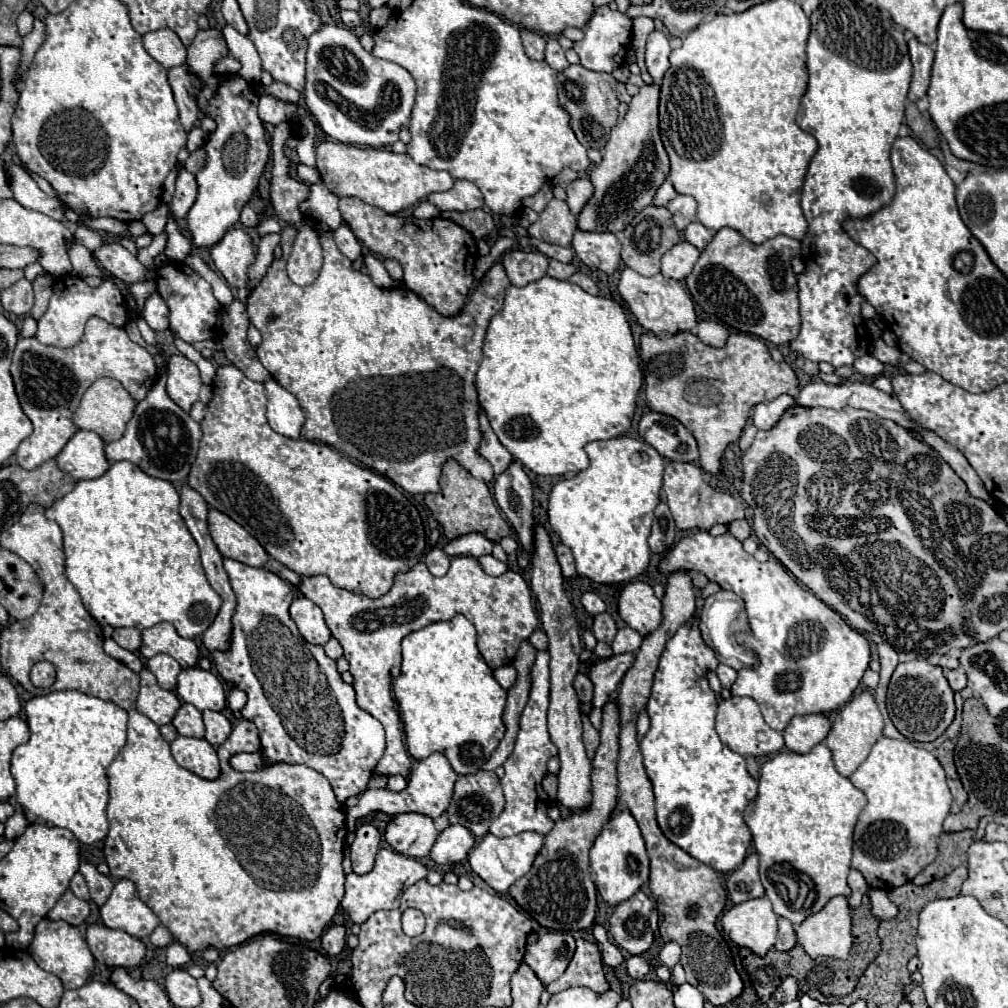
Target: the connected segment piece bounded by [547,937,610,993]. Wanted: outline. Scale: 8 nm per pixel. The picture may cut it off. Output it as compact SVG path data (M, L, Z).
M577 937L577 951L567 967L567 973L561 979L549 983L547 991L559 993L559 991L575 987L575 985L589 987L597 993L604 993L610 989L605 973L603 973L603 963L601 963L597 945L583 937Z

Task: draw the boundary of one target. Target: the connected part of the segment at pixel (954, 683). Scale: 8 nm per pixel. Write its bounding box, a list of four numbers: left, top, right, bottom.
[945,669,967,691]

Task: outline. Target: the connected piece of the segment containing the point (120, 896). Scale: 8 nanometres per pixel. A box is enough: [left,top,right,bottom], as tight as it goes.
[99,879,159,937]

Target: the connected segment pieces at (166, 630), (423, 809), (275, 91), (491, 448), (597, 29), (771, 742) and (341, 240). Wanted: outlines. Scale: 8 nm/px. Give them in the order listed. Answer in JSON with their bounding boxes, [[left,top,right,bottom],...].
[[139,623,197,667],[345,753,457,831],[259,81,301,103],[479,409,511,475],[573,7,631,73],[715,697,785,757],[335,223,361,261]]

